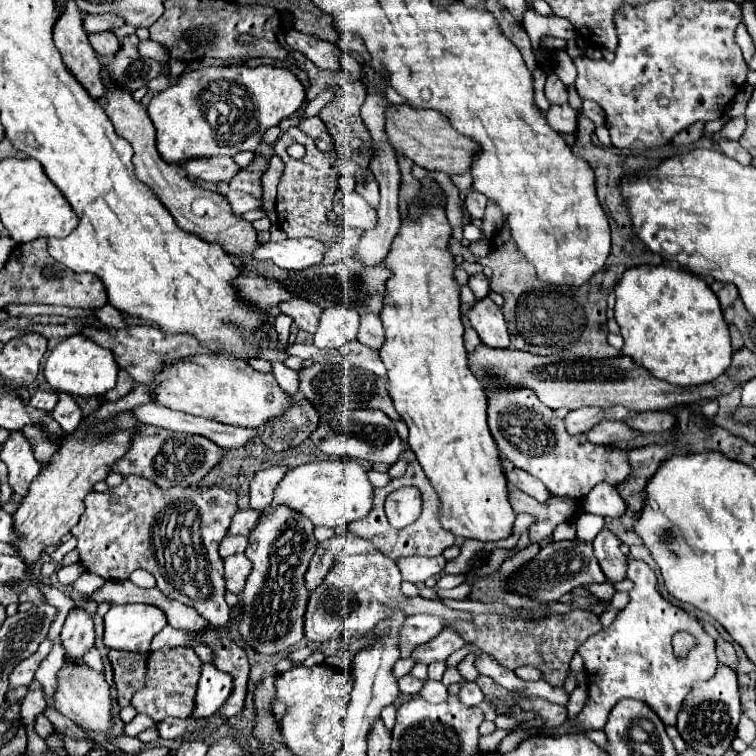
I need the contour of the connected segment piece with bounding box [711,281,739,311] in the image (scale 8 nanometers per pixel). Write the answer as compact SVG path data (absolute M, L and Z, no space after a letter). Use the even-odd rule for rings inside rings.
M715 281L715 283L711 285L711 289L713 289L713 293L717 295L723 311L725 311L727 307L731 307L731 303L739 297L739 295L737 295L737 287L731 285L731 283L719 283L719 281Z

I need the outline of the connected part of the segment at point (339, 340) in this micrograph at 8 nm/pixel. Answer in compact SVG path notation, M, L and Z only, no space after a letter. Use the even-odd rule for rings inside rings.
M343 305L329 307L323 311L319 329L313 335L313 337L317 337L315 347L319 347L319 349L341 347L349 341L355 341L357 331L359 331L357 311L351 311L349 307L343 307Z

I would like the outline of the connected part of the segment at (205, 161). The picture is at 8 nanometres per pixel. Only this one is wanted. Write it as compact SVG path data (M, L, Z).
M199 157L199 159L185 159L181 163L187 177L191 181L203 179L203 181L227 181L231 179L239 167L233 163L231 157Z

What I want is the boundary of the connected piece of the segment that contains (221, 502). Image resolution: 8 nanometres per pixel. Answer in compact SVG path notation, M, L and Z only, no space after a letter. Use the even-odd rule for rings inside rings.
M129 475L125 481L105 493L91 493L85 499L85 513L81 521L71 529L77 539L79 563L85 571L105 579L119 581L129 579L135 569L145 569L157 579L157 589L169 599L181 601L211 625L223 625L229 619L229 605L225 603L225 579L223 579L223 559L219 557L219 543L229 529L231 517L237 511L237 495L225 487L171 487L161 489L149 479ZM191 539L193 539L193 577L191 577Z

